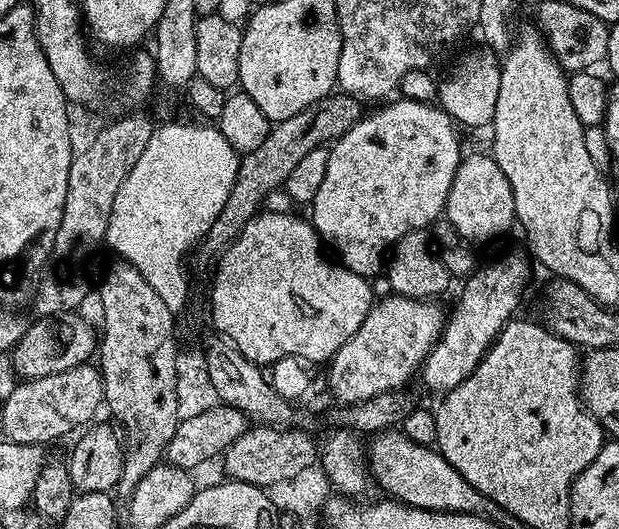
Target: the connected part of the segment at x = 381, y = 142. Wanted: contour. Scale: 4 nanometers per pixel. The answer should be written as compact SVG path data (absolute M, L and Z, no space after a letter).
M399 97L397 99L398 102L394 101L390 100L385 104L379 105L382 107L379 110L372 111L371 114L369 111L355 126L348 128L348 132L344 132L342 138L329 147L328 172L324 176L324 181L320 184L320 192L316 192L312 203L312 209L314 209L312 225L319 239L327 247L330 245L338 253L336 258L341 265L348 267L352 272L356 272L367 280L373 279L373 274L381 275L383 273L384 263L387 261L395 242L399 242L405 234L413 230L426 230L433 227L434 223L443 217L446 201L448 200L448 192L452 188L452 180L456 176L456 168L464 157L464 149L462 150L461 144L458 143L459 127L441 106L428 102L408 100L404 97Z

